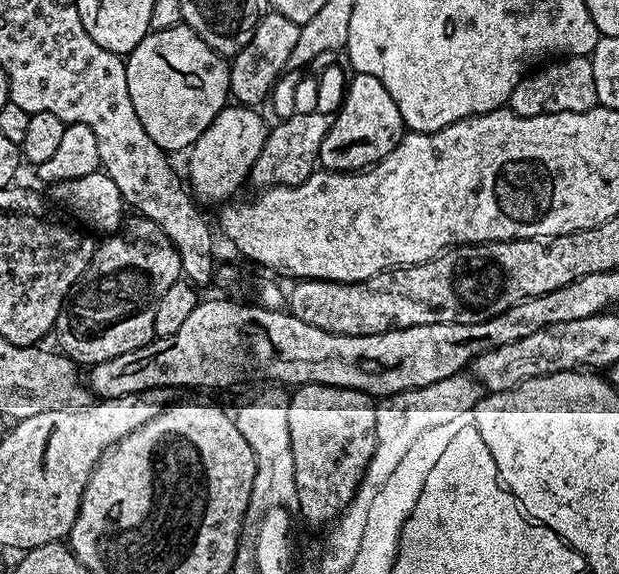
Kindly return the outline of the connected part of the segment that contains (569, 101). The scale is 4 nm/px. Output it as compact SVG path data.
M589 56L558 58L531 71L523 76L522 81L516 86L516 90L512 90L508 101L510 111L518 116L583 112L597 104L596 78L592 75L592 62Z

